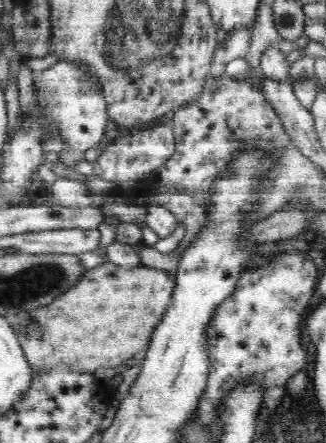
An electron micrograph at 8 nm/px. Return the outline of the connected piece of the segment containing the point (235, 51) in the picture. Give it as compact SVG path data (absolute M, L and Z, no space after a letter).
M241 27L235 31L227 31L227 37L215 45L214 60L211 61L210 74L213 77L225 75L225 65L233 59L245 57L250 48L252 28Z

